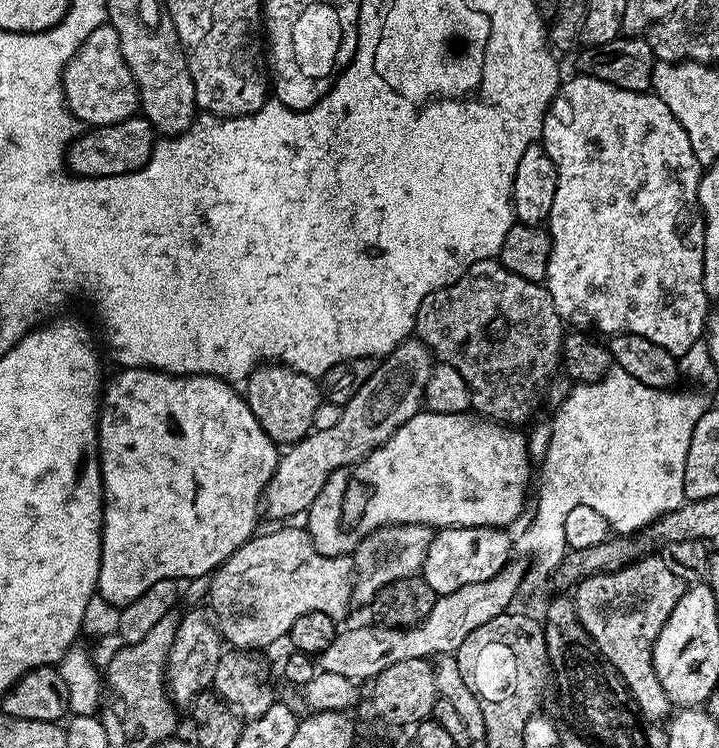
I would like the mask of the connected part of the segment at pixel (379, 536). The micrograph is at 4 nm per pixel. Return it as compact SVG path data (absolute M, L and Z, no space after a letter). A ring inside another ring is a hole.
M387 524L385 528L376 528L366 539L360 541L354 553L354 596L357 601L371 602L383 587L392 582L415 576L423 569L426 550L430 550L434 532L427 524Z

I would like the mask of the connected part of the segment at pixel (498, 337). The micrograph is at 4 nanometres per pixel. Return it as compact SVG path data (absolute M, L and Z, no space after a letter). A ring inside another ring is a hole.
M499 259L477 260L462 278L426 294L422 306L418 306L414 332L439 363L449 364L462 374L470 390L472 408L481 417L503 425L524 426L547 400L561 399L558 373L562 368L560 348L566 335L565 321L554 310L554 302L543 283L518 278L518 274L503 268Z

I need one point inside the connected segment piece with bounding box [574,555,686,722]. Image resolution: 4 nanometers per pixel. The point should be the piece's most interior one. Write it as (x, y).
(624, 611)

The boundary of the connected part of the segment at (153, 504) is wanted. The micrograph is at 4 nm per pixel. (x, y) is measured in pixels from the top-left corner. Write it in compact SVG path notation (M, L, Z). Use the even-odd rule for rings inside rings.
M125 367L124 372L120 372L112 381L105 383L102 388L102 395L98 400L98 447L100 449L100 481L104 484L104 523L100 526L100 582L98 585L98 594L102 598L106 598L106 602L117 606L123 606L134 602L134 598L138 598L138 594L142 594L146 590L150 590L150 586L154 586L154 582L162 582L163 580L174 580L183 582L187 576L204 576L216 571L221 564L232 557L247 540L252 539L256 528L256 512L261 511L262 497L264 487L270 482L270 478L276 469L278 459L278 445L269 438L262 430L262 426L258 422L258 418L254 418L254 414L250 410L250 406L244 401L243 395L239 391L236 392L231 383L226 380L219 380L216 376L173 376L171 372L158 372L155 368L130 368Z

